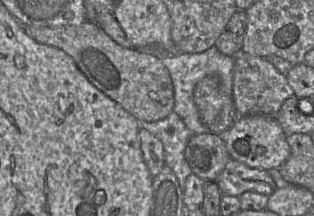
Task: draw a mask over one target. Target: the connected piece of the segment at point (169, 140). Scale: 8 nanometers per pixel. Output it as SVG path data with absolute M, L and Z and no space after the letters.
M175 111L162 120L156 122L139 121L139 124L140 127L147 129L163 143L165 164L174 171L179 185L184 191L185 180L193 173L185 159L185 149L194 132L186 126Z

